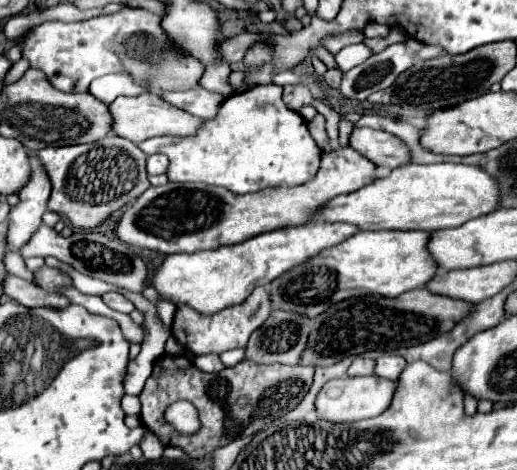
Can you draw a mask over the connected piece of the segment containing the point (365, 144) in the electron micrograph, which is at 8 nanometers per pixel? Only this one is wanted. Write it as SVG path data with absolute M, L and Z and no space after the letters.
M356 127L350 137L350 147L372 159L376 165L388 165L390 169L410 163L410 149L406 143L384 131Z

